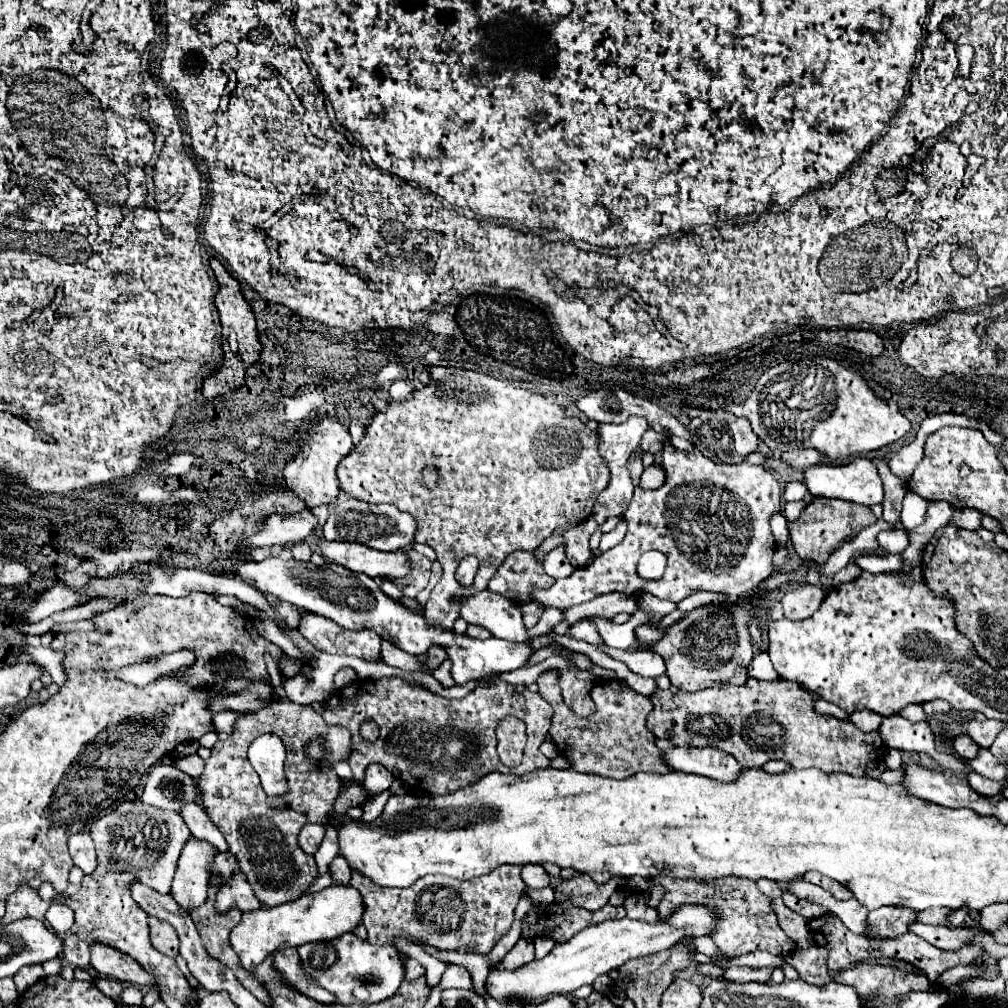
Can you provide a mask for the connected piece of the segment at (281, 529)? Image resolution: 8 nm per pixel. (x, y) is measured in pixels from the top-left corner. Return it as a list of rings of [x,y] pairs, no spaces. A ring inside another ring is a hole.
[[[309,508],[301,510],[299,514],[293,516],[279,516],[273,514],[267,518],[265,526],[251,538],[243,540],[243,544],[251,546],[285,546],[287,542],[301,542],[307,540],[313,530],[317,528],[317,518]]]

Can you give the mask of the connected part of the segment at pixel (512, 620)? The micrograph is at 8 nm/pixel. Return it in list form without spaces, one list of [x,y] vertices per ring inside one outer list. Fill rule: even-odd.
[[[489,590],[475,594],[471,600],[463,600],[461,618],[465,618],[469,624],[489,630],[499,640],[511,642],[531,640],[523,626],[519,606]]]

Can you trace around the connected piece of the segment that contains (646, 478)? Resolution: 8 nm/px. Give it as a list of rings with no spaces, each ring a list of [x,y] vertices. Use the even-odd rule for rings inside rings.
[[[650,465],[645,468],[641,478],[639,485],[643,489],[657,489],[661,487],[665,482],[665,473],[661,468],[657,468],[656,466]]]

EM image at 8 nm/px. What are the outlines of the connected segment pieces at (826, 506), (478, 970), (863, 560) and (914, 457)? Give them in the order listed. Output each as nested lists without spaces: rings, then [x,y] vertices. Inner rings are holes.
[[[813,498],[813,502],[809,502],[803,508],[801,518],[795,520],[795,522],[789,522],[787,528],[789,528],[789,534],[791,534],[793,550],[801,560],[815,560],[817,564],[825,564],[831,550],[837,550],[845,538],[861,532],[865,526],[875,524],[875,520],[877,520],[875,514],[865,506],[851,504],[851,502],[845,502],[845,500]]]
[[[421,944],[421,948],[437,960],[445,960],[449,964],[459,964],[463,968],[469,968],[469,974],[471,974],[471,980],[473,980],[473,990],[479,990],[479,994],[481,994],[481,974],[489,974],[491,972],[489,970],[491,960],[499,958],[499,956],[493,956],[493,954],[483,956],[483,954],[473,954],[473,952],[467,954],[467,952],[453,952],[453,950],[437,950],[435,946],[431,948],[431,946],[425,946],[425,944]]]
[[[861,554],[855,558],[855,564],[867,572],[891,572],[901,566],[899,554]]]
[[[917,432],[915,440],[899,448],[899,452],[889,460],[889,468],[897,478],[909,480],[915,466],[921,462],[921,458],[923,458],[923,438],[919,438],[919,432]]]

